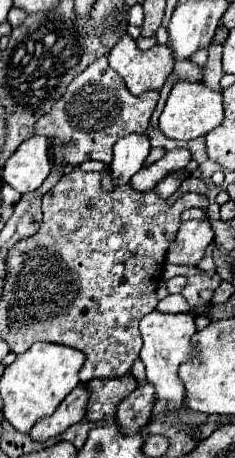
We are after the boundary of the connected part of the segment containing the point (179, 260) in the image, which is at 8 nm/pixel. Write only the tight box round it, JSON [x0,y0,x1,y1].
[166,221,214,267]

